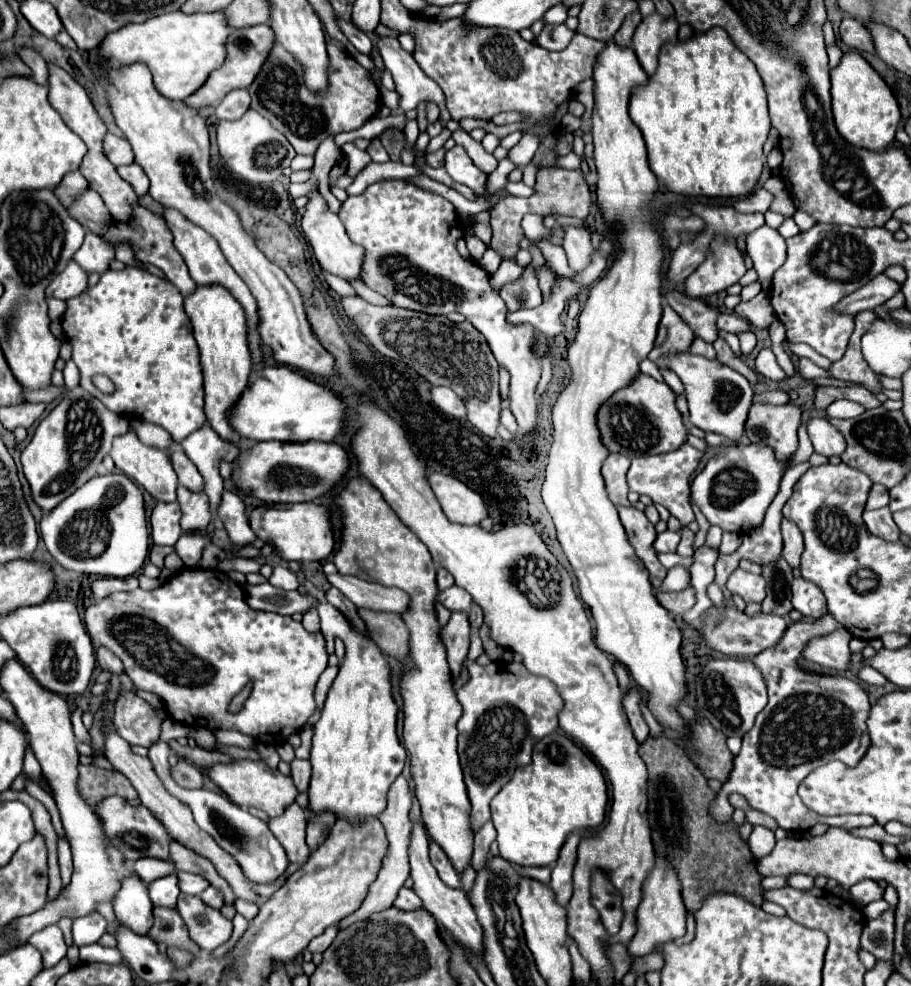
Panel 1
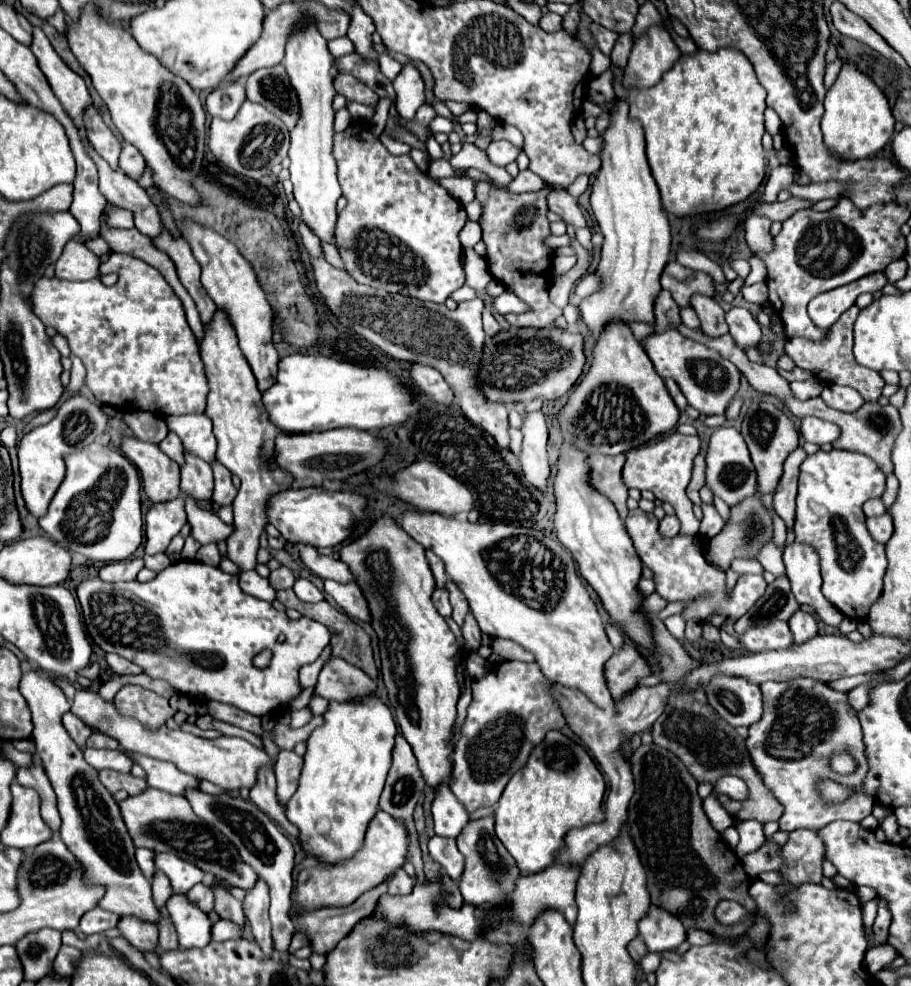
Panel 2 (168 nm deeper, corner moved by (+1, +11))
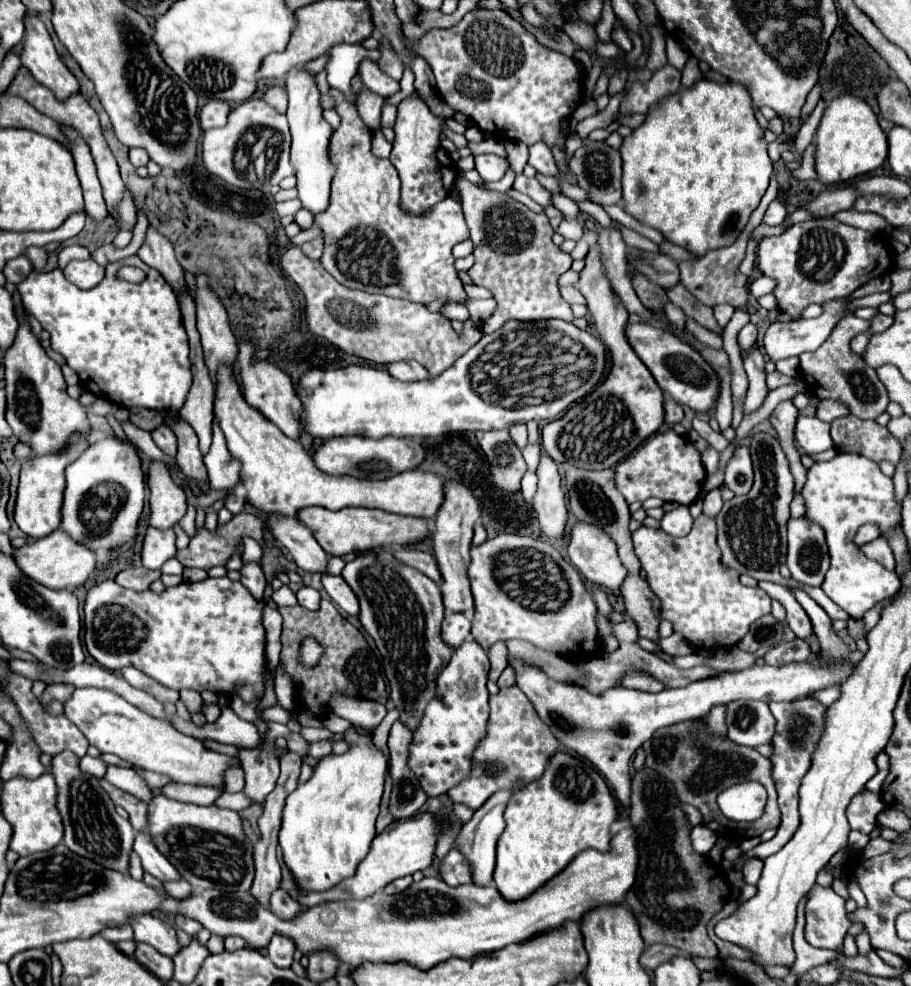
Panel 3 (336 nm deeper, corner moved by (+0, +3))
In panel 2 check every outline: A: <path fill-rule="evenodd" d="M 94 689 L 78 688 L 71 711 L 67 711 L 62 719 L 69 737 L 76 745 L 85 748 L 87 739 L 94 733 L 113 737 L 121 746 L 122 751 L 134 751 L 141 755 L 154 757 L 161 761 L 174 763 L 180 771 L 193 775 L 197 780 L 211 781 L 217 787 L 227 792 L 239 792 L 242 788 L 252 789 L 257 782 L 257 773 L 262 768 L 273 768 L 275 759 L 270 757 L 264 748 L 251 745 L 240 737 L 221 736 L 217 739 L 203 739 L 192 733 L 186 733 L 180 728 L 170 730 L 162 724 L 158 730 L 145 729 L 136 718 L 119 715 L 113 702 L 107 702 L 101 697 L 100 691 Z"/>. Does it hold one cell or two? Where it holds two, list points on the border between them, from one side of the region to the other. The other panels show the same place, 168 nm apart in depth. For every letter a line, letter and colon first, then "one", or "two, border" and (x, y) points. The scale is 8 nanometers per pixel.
A: two, border (70, 712), (74, 713), (85, 723), (90, 724), (97, 731)

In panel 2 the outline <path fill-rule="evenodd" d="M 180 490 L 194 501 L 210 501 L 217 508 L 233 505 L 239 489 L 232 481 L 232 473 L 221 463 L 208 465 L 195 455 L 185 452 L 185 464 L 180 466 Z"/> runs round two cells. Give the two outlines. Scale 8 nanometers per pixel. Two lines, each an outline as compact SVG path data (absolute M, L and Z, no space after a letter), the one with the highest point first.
M185 452L185 464L180 466L180 490L194 501L210 501L213 495L213 469L195 455Z
M213 463L211 465L213 469L213 495L212 502L217 508L222 505L233 505L234 499L239 489L237 489L232 481L232 473L221 463Z

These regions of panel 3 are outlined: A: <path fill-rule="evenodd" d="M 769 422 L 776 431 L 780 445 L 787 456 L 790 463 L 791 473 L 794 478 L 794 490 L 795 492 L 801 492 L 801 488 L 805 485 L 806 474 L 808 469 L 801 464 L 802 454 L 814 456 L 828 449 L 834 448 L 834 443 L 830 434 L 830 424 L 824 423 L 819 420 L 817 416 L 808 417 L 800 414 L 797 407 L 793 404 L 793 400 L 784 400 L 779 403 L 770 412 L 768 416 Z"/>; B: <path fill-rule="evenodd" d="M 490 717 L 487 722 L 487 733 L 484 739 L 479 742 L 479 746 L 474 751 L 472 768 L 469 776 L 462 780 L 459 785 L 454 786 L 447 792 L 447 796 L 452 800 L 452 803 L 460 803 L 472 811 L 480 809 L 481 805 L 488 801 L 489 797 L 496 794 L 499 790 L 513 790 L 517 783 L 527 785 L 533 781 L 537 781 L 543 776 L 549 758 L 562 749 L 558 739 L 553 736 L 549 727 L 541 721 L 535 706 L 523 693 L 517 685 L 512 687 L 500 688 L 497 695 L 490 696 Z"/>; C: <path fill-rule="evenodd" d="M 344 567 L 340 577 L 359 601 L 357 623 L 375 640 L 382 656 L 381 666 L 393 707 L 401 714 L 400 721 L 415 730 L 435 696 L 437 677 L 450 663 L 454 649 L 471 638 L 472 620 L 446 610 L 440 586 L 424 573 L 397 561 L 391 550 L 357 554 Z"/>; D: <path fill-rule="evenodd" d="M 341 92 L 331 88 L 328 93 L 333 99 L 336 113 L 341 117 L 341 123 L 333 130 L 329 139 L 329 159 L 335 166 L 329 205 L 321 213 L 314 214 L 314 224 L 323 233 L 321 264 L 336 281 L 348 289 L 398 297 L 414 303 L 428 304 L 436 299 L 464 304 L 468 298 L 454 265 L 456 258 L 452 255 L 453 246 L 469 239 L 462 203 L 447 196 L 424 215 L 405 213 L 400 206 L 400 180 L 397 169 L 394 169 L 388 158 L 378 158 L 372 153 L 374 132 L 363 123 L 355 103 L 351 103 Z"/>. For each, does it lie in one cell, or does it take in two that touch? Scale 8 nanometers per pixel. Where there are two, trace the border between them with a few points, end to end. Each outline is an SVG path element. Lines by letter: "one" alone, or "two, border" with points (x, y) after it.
A: two, border (800, 414), (794, 422), (793, 443), (802, 453)
B: one
C: two, border (446, 610), (441, 622), (440, 637), (453, 650)
D: one

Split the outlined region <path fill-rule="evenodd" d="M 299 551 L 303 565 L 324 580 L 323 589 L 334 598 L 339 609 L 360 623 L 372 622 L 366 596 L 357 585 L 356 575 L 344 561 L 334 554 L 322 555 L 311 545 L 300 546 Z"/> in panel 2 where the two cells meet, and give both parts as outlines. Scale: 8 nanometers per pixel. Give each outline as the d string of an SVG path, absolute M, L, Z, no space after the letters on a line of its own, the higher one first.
M306 544L300 546L299 551L303 565L322 580L357 584L356 575L352 574L352 570L338 556L334 554L322 555L317 551L317 548Z
M324 580L323 589L334 598L339 609L353 620L360 623L371 623L372 615L366 596L357 584L344 584L337 581Z

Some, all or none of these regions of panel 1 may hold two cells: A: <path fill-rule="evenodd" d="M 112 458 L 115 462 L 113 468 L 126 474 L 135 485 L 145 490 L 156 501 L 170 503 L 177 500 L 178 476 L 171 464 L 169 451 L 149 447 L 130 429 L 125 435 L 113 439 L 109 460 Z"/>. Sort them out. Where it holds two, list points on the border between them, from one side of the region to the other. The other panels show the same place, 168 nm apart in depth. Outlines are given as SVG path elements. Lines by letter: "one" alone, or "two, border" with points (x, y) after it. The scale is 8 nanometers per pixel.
A: one

